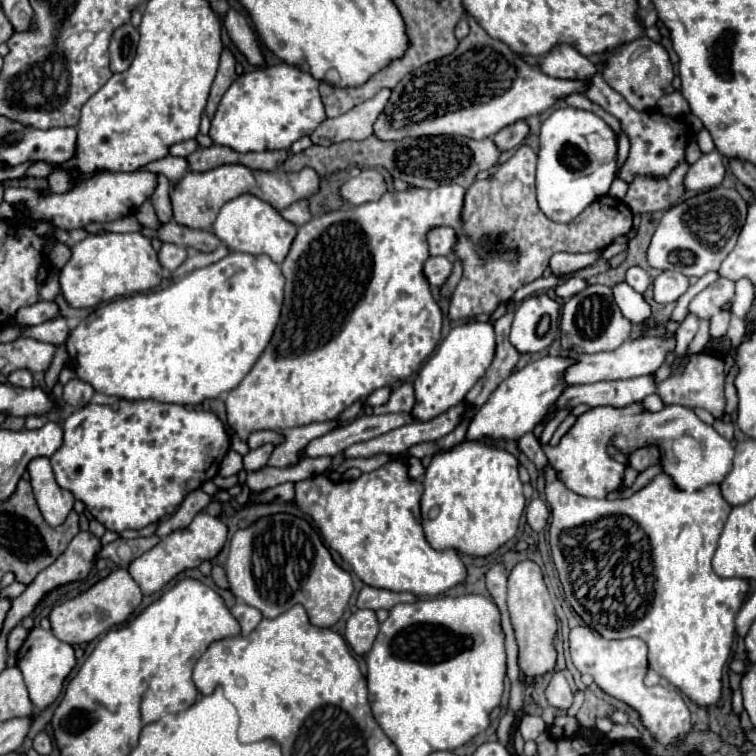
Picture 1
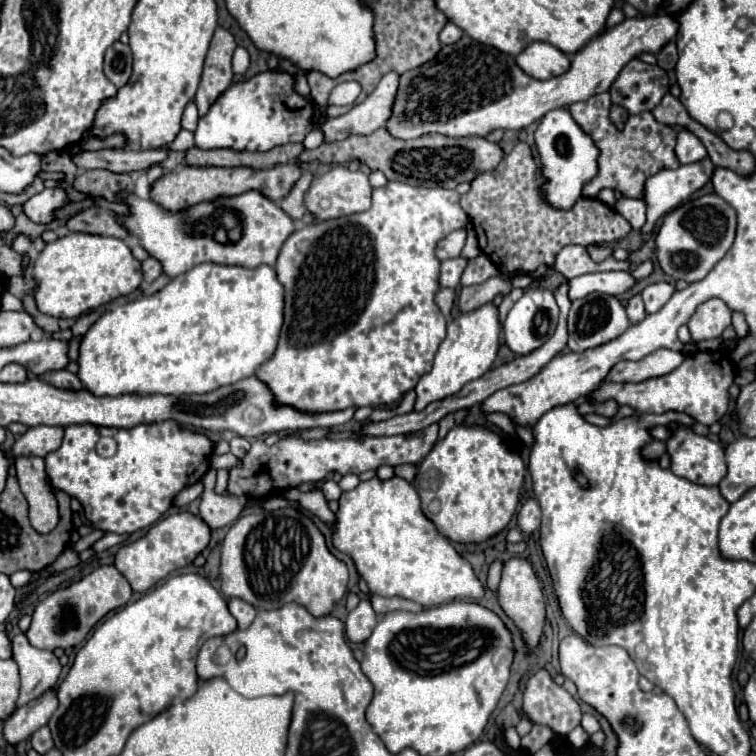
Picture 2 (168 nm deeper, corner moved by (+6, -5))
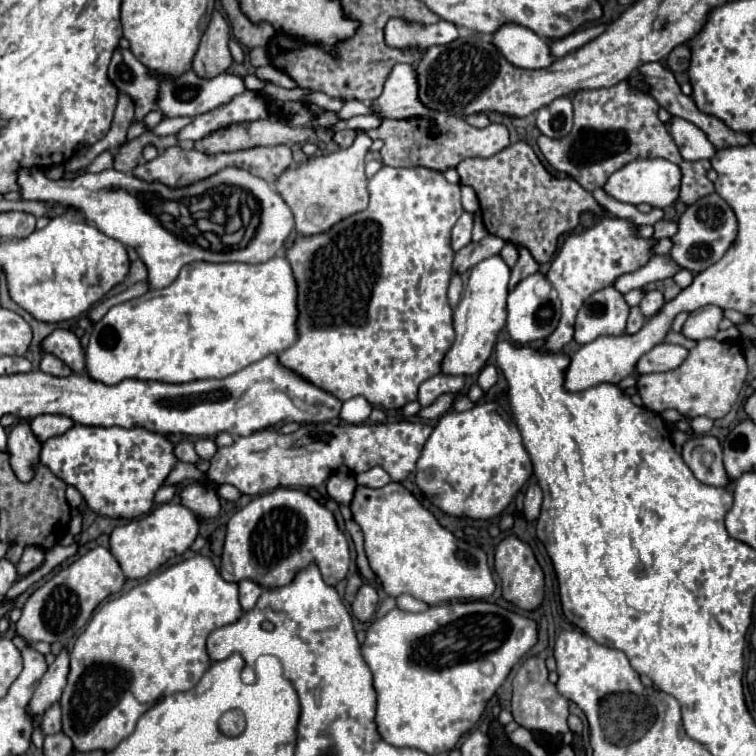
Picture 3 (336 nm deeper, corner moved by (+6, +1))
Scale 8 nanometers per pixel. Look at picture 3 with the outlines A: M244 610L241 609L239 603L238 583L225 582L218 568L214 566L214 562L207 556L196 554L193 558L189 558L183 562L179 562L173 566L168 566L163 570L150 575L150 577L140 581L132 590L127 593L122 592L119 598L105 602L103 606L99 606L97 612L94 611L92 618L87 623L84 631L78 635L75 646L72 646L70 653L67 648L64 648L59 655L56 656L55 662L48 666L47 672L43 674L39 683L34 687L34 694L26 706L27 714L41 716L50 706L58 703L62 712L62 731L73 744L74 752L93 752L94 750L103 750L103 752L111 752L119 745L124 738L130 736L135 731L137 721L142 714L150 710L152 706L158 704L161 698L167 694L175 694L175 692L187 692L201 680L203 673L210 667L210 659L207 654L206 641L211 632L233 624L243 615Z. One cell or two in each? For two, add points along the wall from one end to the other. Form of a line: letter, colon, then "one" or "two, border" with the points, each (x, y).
A: two, border (68, 652), (69, 667), (66, 683), (58, 703)

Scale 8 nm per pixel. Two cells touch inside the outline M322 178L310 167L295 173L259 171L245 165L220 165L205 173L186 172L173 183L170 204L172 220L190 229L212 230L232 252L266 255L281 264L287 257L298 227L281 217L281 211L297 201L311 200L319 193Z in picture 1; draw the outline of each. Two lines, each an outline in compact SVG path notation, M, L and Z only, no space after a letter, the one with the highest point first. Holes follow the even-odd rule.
M239 164L220 165L205 173L188 170L186 175L172 186L170 193L172 220L190 229L212 230L222 205L243 194L253 194L281 212L297 201L311 200L313 195L319 193L321 181L322 178L319 178L317 171L310 167L295 173L285 172L282 169L273 172L259 171Z
M243 194L222 205L212 231L232 252L250 253L253 256L264 254L281 264L291 250L298 227L281 217L281 212L273 209L269 203L253 194Z

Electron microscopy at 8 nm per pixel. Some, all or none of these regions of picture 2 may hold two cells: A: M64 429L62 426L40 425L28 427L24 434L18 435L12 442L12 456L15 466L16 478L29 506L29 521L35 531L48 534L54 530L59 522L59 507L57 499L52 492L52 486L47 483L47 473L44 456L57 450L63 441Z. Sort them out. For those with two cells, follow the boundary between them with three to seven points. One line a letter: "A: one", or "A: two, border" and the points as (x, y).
A: two, border (13, 458), (17, 455), (39, 455), (43, 458)

